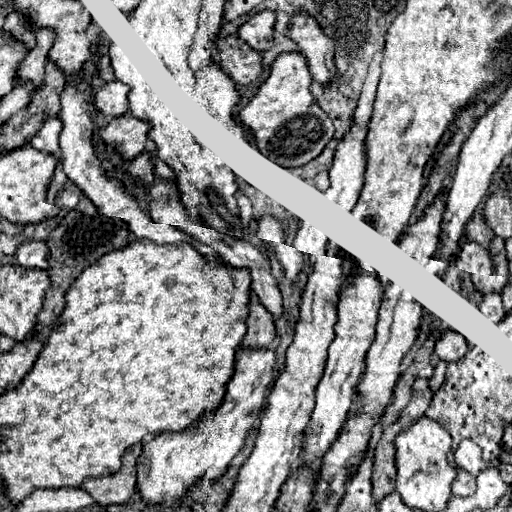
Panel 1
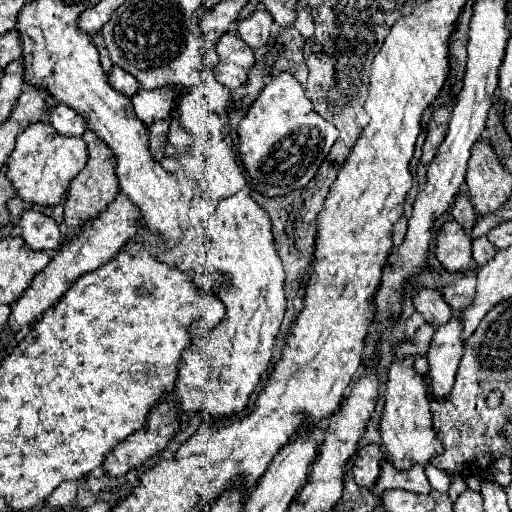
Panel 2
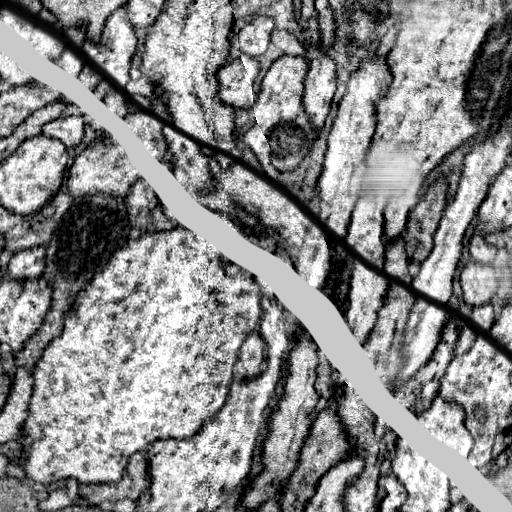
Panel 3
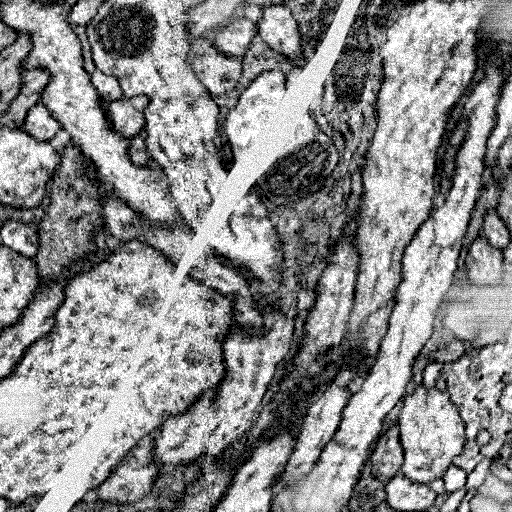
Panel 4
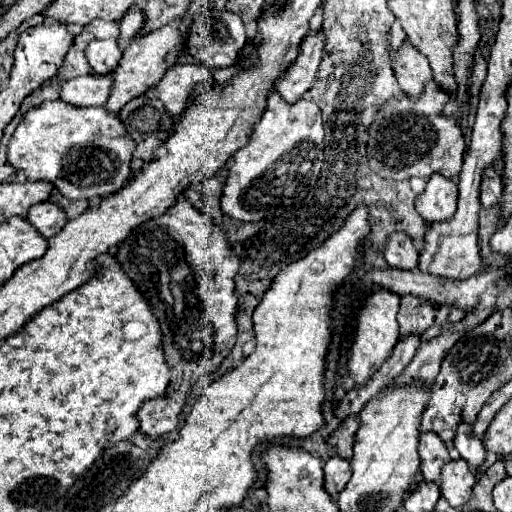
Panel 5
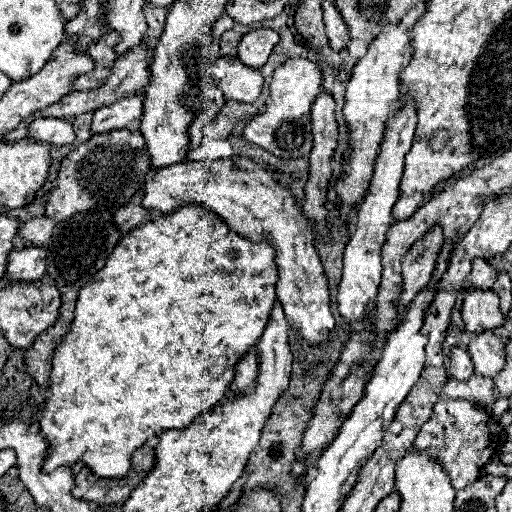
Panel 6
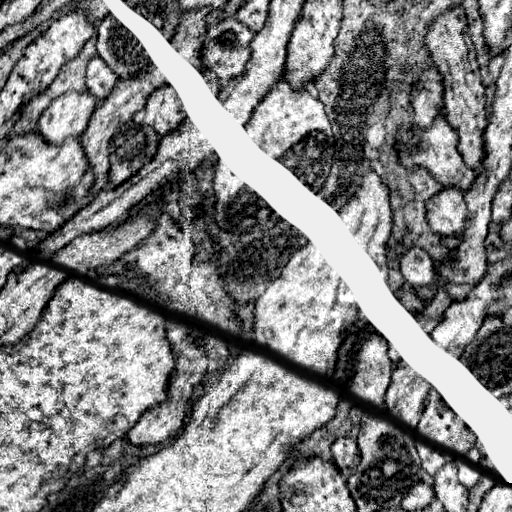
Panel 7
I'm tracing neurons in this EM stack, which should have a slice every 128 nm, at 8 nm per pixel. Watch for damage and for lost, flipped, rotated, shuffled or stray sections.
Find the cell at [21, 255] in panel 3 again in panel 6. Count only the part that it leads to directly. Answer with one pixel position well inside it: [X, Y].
[27, 264]

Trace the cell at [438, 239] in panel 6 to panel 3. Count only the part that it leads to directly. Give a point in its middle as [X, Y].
[426, 216]

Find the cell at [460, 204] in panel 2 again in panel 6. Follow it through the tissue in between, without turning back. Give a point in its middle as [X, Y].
[483, 276]

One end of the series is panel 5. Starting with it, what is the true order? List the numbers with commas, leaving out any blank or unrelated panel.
5, 7, 2, 4, 1, 3, 6

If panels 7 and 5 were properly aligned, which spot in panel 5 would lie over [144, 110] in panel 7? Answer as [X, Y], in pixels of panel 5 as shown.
[159, 92]

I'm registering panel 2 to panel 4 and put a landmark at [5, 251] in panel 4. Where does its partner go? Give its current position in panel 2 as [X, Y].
[20, 246]

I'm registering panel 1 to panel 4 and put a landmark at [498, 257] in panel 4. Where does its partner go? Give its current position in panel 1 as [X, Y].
[478, 244]

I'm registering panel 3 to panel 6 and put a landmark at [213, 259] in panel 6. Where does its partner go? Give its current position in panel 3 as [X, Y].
[214, 267]

